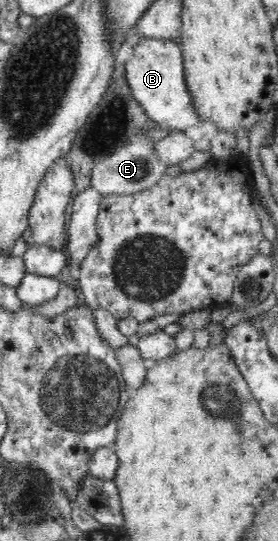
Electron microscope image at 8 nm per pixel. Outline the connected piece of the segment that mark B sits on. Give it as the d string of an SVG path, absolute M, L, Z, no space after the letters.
M141 38L133 47L132 57L125 63L125 76L128 86L132 90L132 96L144 107L143 119L149 123L166 123L172 132L184 132L189 127L202 127L204 125L205 121L198 116L198 110L194 108L192 96L190 96L188 86L186 86L182 48L178 47L174 40Z

